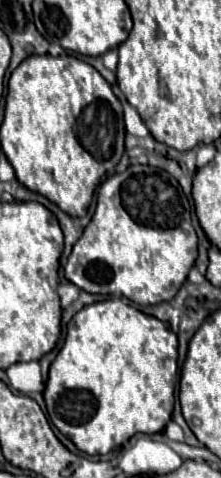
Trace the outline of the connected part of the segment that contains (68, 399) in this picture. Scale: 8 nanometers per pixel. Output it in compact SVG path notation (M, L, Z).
M123 299L83 307L67 325L61 351L49 367L45 405L51 423L87 455L107 455L137 433L159 433L171 419L177 379L175 333Z

